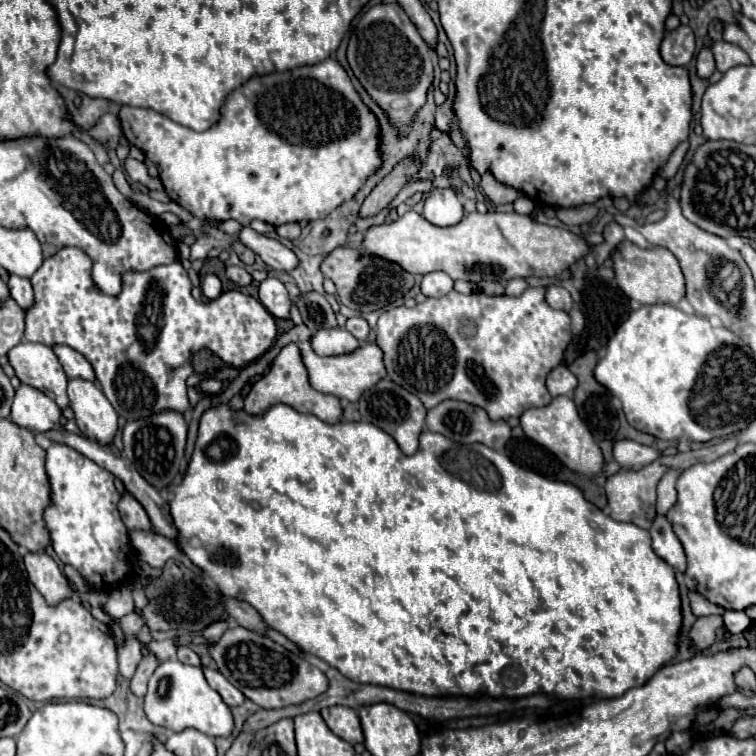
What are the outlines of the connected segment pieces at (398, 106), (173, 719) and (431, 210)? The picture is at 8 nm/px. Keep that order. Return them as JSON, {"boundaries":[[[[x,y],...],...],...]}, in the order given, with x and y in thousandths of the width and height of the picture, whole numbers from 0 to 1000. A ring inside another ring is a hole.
{"boundaries":[[[[505,4],[479,20],[460,57],[460,83],[481,118],[524,160],[532,176],[540,173],[545,152],[563,136],[566,112],[574,104],[569,65],[526,4]]],[[[233,872],[214,874],[196,901],[196,917],[190,922],[193,948],[212,962],[220,962],[230,970],[238,964],[257,962],[275,975],[304,975],[310,967],[310,951],[296,925],[272,903],[267,888],[254,880],[243,880]]],[[[577,250],[561,271],[561,290],[579,300],[606,298],[614,287],[611,269],[598,250]]]]}

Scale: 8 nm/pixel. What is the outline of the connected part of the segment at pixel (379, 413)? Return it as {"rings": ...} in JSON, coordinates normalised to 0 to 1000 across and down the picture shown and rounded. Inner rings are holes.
{"rings":[[[513,499],[500,504],[489,517],[484,517],[476,530],[474,530],[474,544],[479,549],[481,557],[508,567],[513,575],[521,578],[521,583],[529,589],[529,597],[532,599],[550,599],[553,594],[553,581],[556,581],[556,573],[561,570],[561,557],[563,557],[563,541],[558,536],[558,530],[540,520],[537,515],[521,509]]]}

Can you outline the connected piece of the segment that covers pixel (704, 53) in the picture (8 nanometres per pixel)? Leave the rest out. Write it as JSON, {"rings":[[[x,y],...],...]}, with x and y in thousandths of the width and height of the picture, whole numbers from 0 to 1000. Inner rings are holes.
{"rings":[[[929,62],[926,70],[923,70],[923,75],[921,75],[921,81],[923,81],[923,99],[937,104],[937,99],[947,91],[944,89],[944,73],[942,73],[939,62]]]}

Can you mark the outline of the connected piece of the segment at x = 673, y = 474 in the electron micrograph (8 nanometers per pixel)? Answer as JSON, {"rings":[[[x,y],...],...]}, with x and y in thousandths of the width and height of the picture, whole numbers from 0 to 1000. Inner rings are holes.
{"rings":[[[889,620],[870,639],[870,665],[868,665],[868,673],[870,673],[873,681],[878,681],[894,665],[894,634],[897,634],[897,623]]]}

